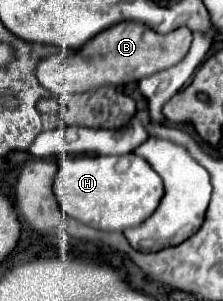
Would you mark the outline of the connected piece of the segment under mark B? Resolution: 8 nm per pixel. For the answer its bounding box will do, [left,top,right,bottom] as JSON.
[35,22,192,96]

